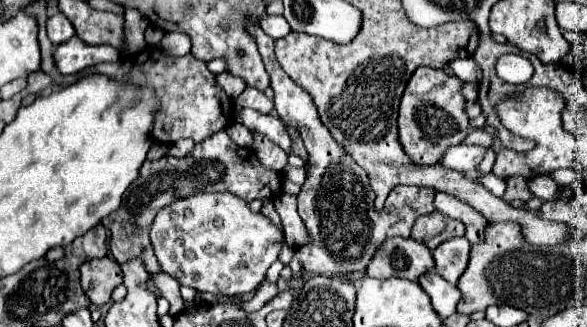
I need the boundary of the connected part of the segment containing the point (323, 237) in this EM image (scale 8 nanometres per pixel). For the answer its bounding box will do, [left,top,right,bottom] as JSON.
[245,17,435,275]

